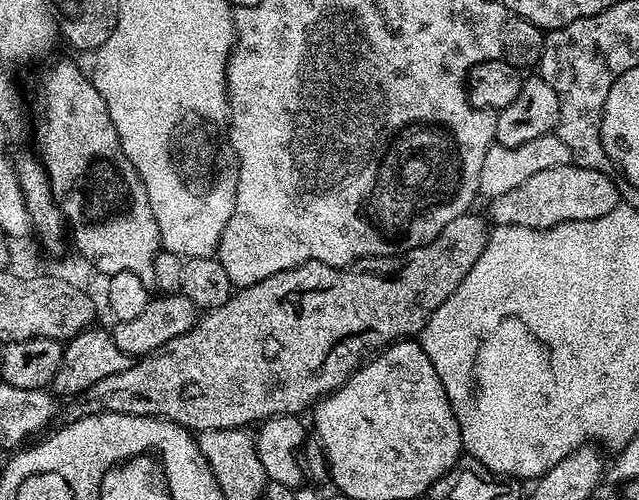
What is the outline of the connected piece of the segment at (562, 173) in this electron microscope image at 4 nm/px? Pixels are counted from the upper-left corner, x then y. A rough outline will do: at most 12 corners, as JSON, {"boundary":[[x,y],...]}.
{"boundary":[[576,162],[488,201],[494,225],[554,228],[621,203],[608,171]]}

